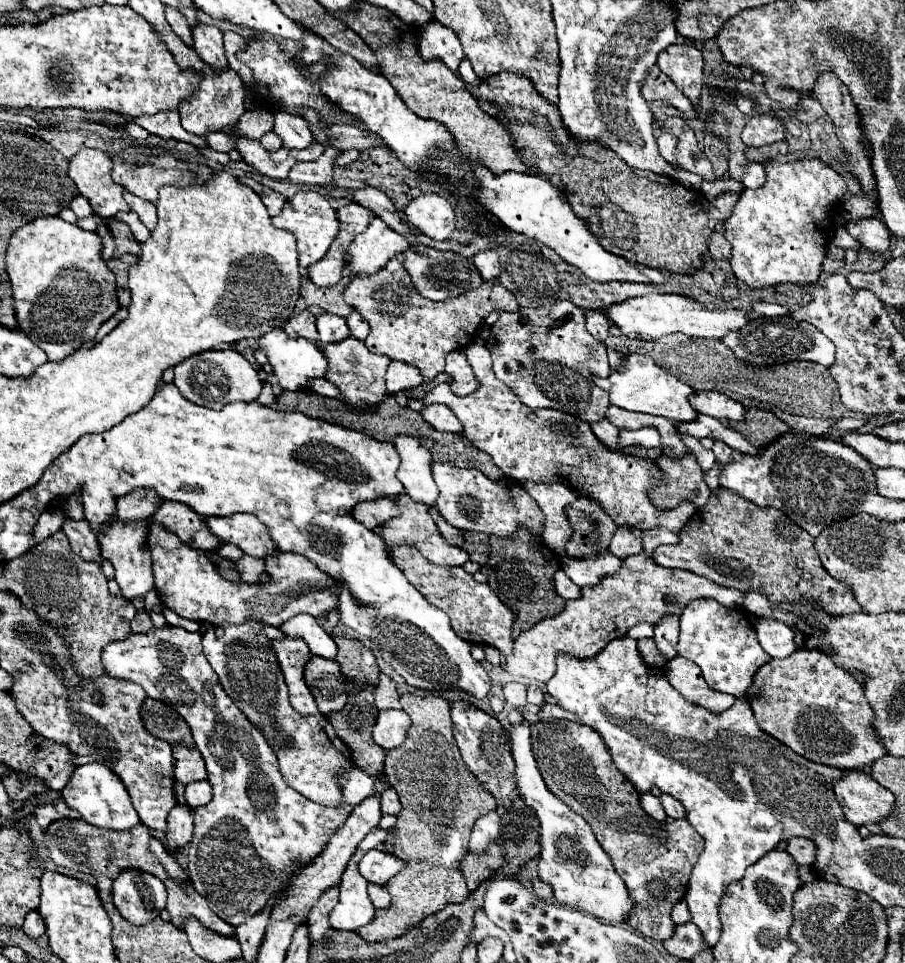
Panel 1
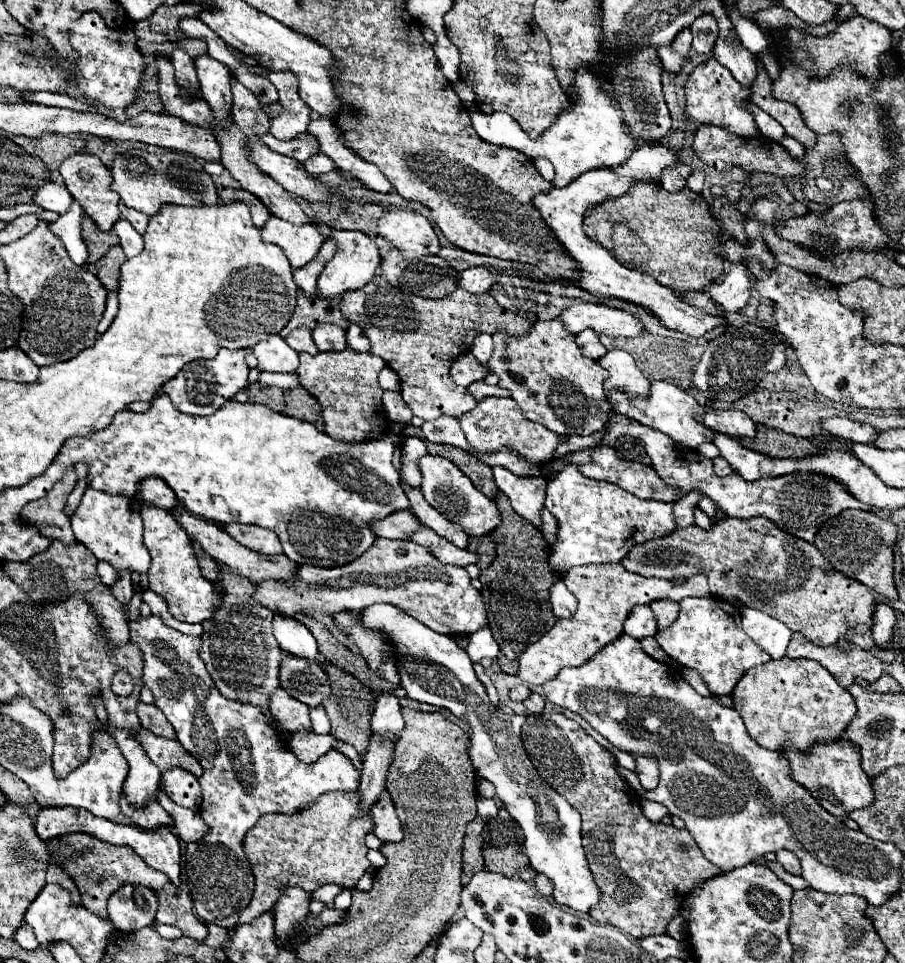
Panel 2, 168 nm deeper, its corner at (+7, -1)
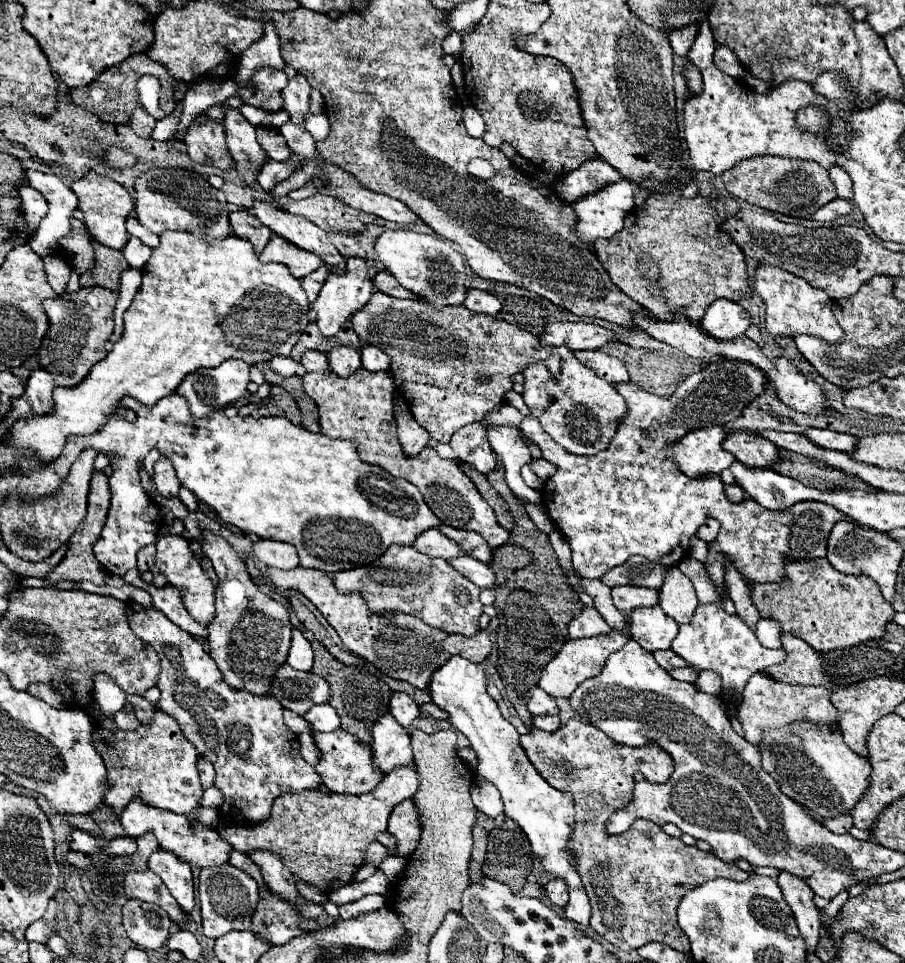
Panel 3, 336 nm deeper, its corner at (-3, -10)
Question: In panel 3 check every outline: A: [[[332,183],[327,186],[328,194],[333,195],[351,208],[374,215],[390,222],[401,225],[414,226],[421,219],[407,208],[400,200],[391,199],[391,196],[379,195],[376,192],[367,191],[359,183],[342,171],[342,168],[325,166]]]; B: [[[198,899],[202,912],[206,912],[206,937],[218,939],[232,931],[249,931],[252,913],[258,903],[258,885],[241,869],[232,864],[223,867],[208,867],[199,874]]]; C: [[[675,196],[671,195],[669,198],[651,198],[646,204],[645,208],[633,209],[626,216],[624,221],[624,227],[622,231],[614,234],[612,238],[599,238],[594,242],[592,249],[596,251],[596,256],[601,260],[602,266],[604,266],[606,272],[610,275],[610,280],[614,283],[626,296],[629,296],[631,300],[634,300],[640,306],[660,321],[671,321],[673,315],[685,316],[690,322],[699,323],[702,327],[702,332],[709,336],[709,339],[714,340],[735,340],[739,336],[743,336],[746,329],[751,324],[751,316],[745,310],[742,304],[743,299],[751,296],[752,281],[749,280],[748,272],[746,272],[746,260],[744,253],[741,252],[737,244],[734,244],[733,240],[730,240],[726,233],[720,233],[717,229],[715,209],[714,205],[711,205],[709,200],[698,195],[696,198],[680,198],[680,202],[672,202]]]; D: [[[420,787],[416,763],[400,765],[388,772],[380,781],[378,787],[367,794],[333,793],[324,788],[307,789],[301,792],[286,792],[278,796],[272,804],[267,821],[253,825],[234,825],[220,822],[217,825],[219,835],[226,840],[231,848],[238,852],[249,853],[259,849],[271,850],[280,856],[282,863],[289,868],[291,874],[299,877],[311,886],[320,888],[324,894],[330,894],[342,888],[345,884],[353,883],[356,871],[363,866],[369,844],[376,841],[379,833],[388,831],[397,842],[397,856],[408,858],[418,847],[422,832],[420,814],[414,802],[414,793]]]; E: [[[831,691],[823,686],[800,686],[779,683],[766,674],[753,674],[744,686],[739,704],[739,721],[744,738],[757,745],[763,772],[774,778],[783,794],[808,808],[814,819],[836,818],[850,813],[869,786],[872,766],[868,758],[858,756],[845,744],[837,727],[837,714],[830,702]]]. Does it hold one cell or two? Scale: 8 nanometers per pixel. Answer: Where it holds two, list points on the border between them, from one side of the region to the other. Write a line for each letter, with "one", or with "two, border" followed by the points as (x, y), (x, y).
A: one
B: one
C: two, border (741, 302), (718, 297), (705, 310), (699, 323)
D: two, border (412, 798), (404, 799), (391, 810), (387, 819), (387, 830)
E: two, border (836, 727), (828, 723), (794, 720), (781, 727), (766, 727), (762, 731), (757, 745)

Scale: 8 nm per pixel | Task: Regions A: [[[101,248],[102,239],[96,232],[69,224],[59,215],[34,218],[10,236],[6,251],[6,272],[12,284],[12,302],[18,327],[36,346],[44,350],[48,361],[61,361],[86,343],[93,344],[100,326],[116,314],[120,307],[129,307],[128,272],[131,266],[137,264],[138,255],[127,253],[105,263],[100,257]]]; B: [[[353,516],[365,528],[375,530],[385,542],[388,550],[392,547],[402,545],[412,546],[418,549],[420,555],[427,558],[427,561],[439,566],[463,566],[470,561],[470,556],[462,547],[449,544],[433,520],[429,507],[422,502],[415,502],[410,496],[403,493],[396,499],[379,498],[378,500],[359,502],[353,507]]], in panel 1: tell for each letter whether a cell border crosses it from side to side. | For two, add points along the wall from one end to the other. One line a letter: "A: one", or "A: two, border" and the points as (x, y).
A: two, border (106, 263), (115, 278), (116, 297), (120, 306)
B: two, border (396, 499), (399, 513), (375, 530)

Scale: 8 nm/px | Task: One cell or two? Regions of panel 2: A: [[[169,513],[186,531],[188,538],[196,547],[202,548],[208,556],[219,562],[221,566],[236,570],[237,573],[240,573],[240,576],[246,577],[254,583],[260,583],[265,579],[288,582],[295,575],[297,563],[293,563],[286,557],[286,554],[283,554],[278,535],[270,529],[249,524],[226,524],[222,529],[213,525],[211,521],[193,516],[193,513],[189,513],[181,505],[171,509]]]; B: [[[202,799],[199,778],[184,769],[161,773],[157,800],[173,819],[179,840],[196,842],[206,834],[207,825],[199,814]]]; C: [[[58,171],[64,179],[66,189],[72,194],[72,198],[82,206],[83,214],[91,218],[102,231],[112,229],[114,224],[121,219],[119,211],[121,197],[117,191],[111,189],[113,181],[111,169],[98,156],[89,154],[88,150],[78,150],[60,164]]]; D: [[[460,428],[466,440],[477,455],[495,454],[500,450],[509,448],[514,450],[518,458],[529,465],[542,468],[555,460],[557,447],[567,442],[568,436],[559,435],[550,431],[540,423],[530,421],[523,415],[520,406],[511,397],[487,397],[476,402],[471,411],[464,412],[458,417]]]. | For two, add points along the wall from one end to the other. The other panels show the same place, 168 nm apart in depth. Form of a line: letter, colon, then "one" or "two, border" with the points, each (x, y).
A: two, border (222, 529), (242, 545), (257, 552), (282, 554)
B: two, border (159, 788), (181, 806), (198, 812)
C: one
D: one

